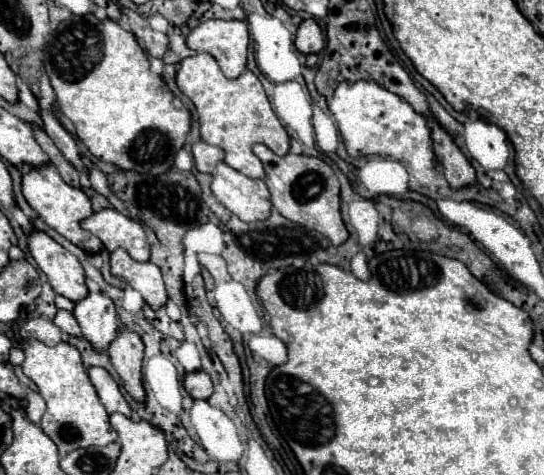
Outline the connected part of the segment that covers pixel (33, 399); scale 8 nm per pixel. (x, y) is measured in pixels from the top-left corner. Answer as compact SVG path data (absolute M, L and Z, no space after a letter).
M26 391L26 399L28 399L28 405L26 405L26 417L32 421L32 423L40 423L40 417L42 417L42 413L44 413L44 409L46 409L46 403L44 403L44 399L38 395L38 393L34 393L34 391Z

